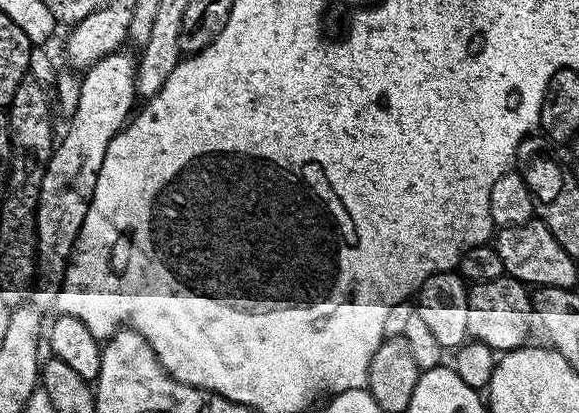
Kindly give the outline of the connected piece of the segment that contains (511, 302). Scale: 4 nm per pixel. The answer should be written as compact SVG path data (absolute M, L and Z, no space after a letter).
M502 277L486 283L475 283L469 287L467 305L469 339L478 339L493 351L504 353L526 346L529 322L534 322L534 319L535 312L530 292L526 284L519 282L518 279Z

